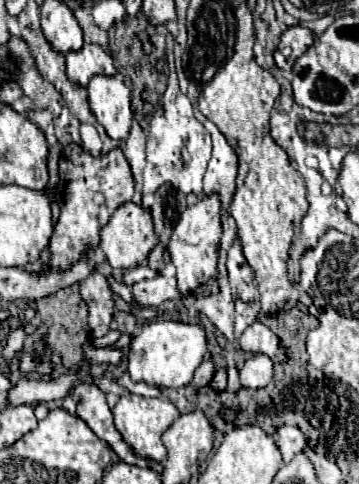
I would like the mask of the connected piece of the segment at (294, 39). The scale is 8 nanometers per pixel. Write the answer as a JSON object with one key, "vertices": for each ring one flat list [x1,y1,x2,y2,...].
{"vertices":[[290,26,282,34,282,42,280,42,280,46,292,48,292,56,286,58,288,66,292,66,310,48,310,44,314,44,314,32,312,30,304,28,304,26]]}

